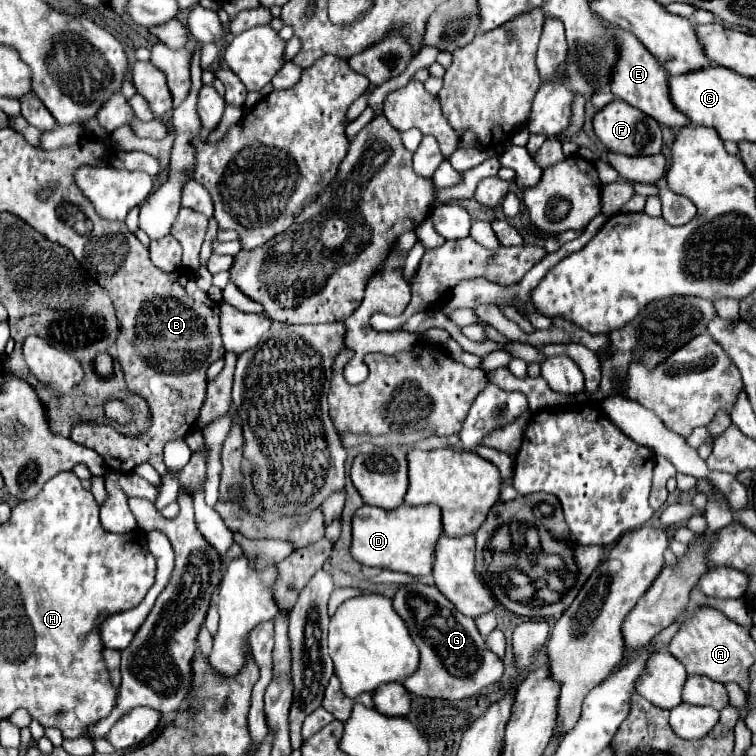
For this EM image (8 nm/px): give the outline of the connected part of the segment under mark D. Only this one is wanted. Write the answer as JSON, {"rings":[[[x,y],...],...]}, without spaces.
{"rings":[[[364,505],[352,519],[352,557],[368,567],[382,567],[422,577],[432,573],[436,543],[442,537],[442,515],[436,505],[402,505],[386,511]]]}

